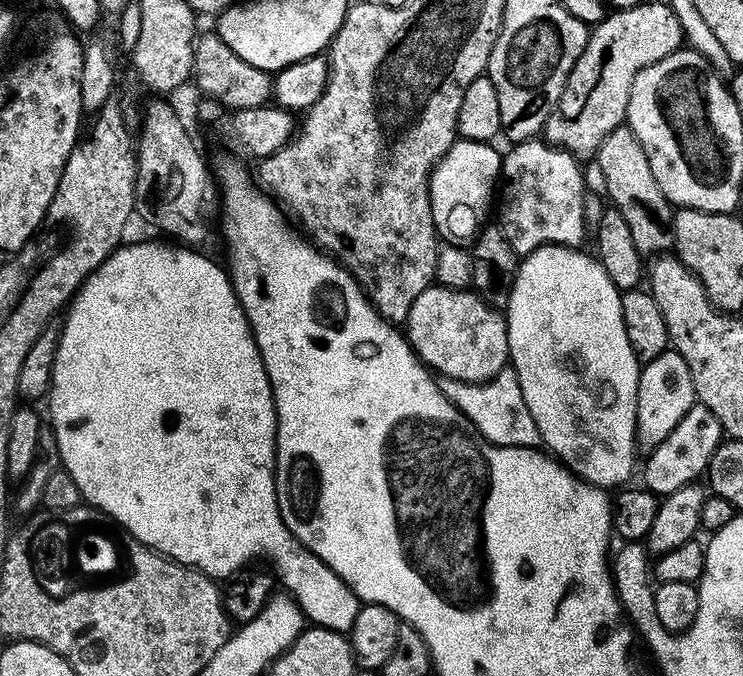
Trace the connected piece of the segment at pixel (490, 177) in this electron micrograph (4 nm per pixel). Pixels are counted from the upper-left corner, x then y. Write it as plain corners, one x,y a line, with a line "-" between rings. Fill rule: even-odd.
457,139
456,143
450,146
448,153
437,162
436,169
428,180
428,193
432,199
436,235
444,244
471,245
474,237
481,228
485,227
489,219
487,218
488,207
491,204
493,207
494,193
497,191
498,181
502,176
501,153
499,151
496,153
492,147
491,143
483,144
473,140

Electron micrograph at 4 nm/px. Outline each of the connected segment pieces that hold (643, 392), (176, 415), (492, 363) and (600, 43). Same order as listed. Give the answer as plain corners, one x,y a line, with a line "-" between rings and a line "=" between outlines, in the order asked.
674,351
662,353
658,358
643,365
640,370
638,394
636,395
636,443
641,453
662,446
670,438
670,430
686,418
686,414
697,403
694,382
690,382
690,366
=
144,240
141,244
125,243
117,248
110,258
106,258
106,262
102,262
102,266
98,266
98,270
94,270
94,274
88,276
88,281
72,297
66,309
52,371
52,386
46,400
63,471
74,478
74,486
78,486
81,497
91,507
117,520
129,534
161,556
196,568
213,578
232,578
245,566
251,565
248,564
251,560
269,560
275,579
284,583
283,591
300,605
301,612
315,627
351,633
362,601
352,588
346,586
346,582
342,582
342,578
338,578
338,574
334,574
334,570
330,570
330,566
326,566
326,562
322,562
322,558
314,555
293,532
285,529
284,519
280,517
276,492
276,403
272,397
272,383
229,273
221,265
220,269
210,257
203,256
200,253
203,251
172,242
164,243
168,244
=
439,286
422,290
410,306
406,335
413,352
441,377
482,384
509,363
507,319
501,309
491,308
471,290
=
642,2
633,8
609,11
601,24
595,25
591,29
578,62
570,70
560,100
556,104
555,110
548,115
548,121
544,123
543,139
547,140
549,144
556,145
557,148
564,148
577,158
595,157
606,138
606,134
610,134
615,128
619,128
625,123
634,78
638,78
638,74
642,70
646,70
646,66
650,66
677,51
681,47
682,41
680,39
683,36
684,28
680,25
675,10
668,4

